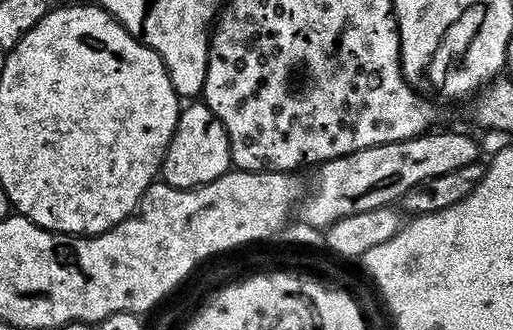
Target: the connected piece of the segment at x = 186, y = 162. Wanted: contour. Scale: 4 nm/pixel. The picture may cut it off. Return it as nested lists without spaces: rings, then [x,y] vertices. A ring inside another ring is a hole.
[[[204,102],[185,107],[161,170],[163,183],[175,190],[195,190],[228,174],[231,166],[232,145],[220,118]]]

